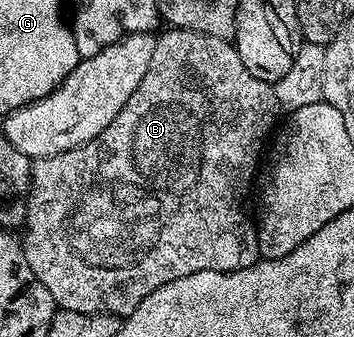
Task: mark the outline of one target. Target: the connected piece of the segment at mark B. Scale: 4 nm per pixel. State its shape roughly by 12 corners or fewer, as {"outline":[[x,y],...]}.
{"outline":[[164,30],[104,132],[33,159],[58,310],[259,261],[280,122],[233,41]]}

